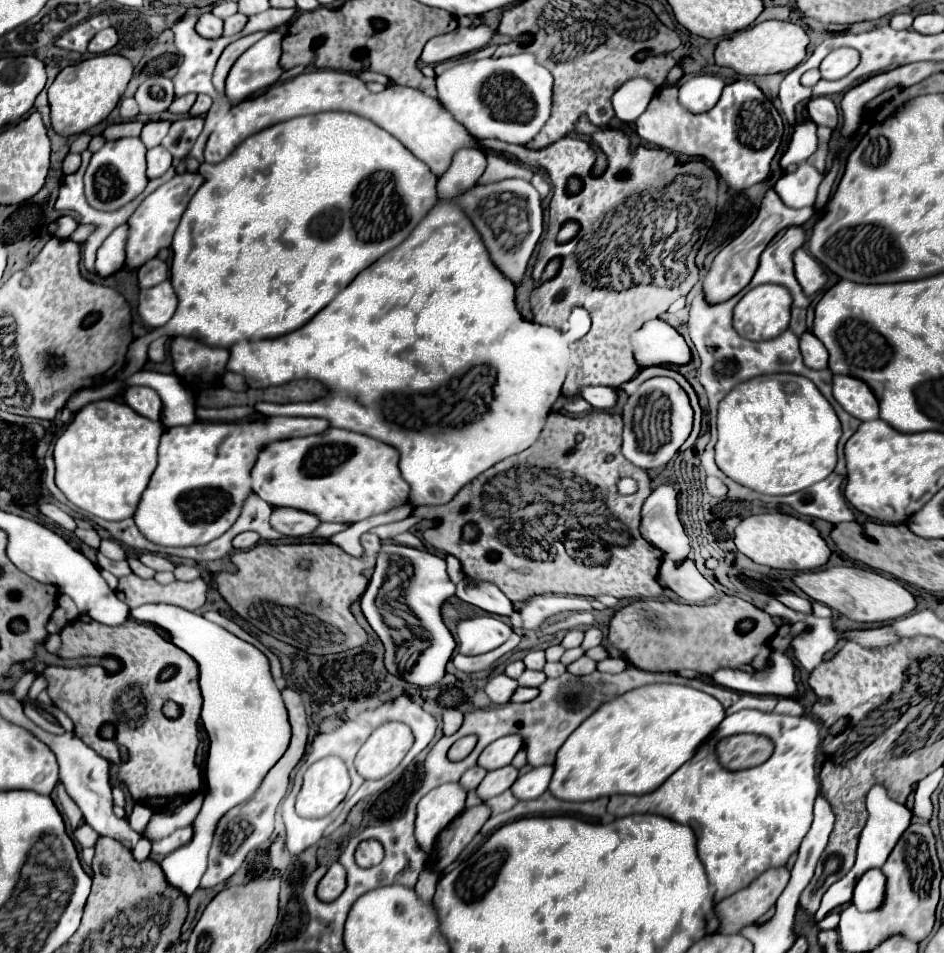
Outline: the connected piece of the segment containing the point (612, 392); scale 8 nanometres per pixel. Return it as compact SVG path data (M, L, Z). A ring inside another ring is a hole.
M584 387L582 389L582 397L598 411L610 411L612 407L616 407L618 403L618 391L616 387Z

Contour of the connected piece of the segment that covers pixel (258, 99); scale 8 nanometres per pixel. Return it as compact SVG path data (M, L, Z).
M324 69L302 73L290 81L272 85L264 93L232 107L226 113L226 117L214 127L204 149L204 159L206 163L220 163L248 135L254 135L256 131L262 131L274 123L282 123L292 117L312 115L320 111L348 111L360 117L368 117L370 121L386 129L390 135L394 135L398 141L402 141L412 153L416 153L416 157L422 159L434 175L442 175L450 167L450 161L456 151L464 147L480 147L478 139L464 125L460 125L452 117L452 113L446 111L446 107L442 107L442 103L434 97L428 97L418 89L396 83L390 83L380 93L372 93L366 89L364 81L354 73Z

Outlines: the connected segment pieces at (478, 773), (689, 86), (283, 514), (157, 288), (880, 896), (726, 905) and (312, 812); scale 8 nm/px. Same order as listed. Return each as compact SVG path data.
M472 767L472 769L468 769L464 775L462 775L462 779L460 779L460 783L462 783L462 787L466 789L466 791L470 791L470 789L476 789L478 785L480 785L480 781L486 777L486 769L482 769L482 767Z
M696 75L680 85L680 105L690 113L704 113L716 105L724 89L724 81L718 75Z
M274 507L270 523L276 531L280 531L284 535L300 537L300 535L308 535L310 531L314 531L320 521L314 515L310 515L306 511L300 511L300 509Z
M162 281L150 289L140 291L140 303L138 303L138 313L142 321L148 327L162 327L168 323L168 319L174 315L178 305L178 299L174 295L174 289L170 281Z
M880 869L866 871L860 881L856 883L852 903L858 907L858 911L876 911L884 903L886 891L886 877Z
M774 867L764 871L746 889L720 901L716 905L718 917L722 919L722 927L718 933L732 935L738 933L744 925L754 923L776 903L776 899L788 885L788 879L790 871L786 867Z
M324 757L308 767L302 789L296 797L300 817L318 819L332 813L350 789L350 775L340 757Z

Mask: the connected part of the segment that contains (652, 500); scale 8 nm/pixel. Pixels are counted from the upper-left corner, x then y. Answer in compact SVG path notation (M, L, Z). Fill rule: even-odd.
M672 485L652 489L642 505L642 537L658 547L668 559L682 561L690 553L690 541L676 513L676 491Z

